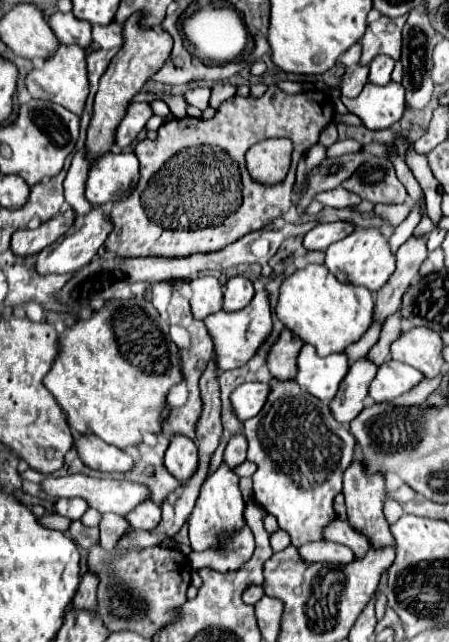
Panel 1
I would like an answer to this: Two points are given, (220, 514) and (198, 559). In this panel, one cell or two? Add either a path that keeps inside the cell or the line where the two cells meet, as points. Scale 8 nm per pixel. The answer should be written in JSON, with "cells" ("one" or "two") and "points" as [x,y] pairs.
{"cells":"two","points":[[192,551],[218,550],[224,545],[226,539],[240,532],[246,525]]}

